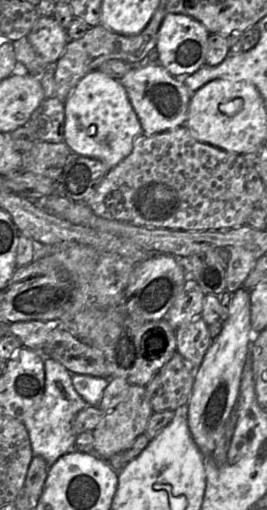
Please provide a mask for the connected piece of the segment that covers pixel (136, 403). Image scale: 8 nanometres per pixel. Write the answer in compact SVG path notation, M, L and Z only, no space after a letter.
M131 385L126 397L92 431L94 453L108 458L127 449L145 432L153 413L145 386Z

